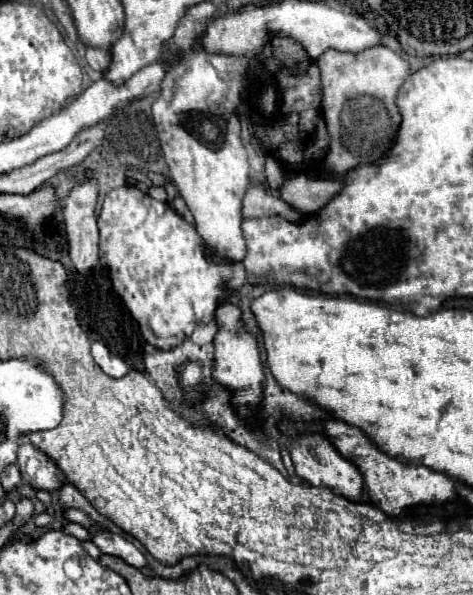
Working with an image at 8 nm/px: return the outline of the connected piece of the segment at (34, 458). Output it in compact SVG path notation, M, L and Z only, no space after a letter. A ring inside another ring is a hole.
M29 441L21 445L17 465L19 465L23 481L27 485L31 485L33 489L57 491L63 487L61 471L57 467L57 463Z

